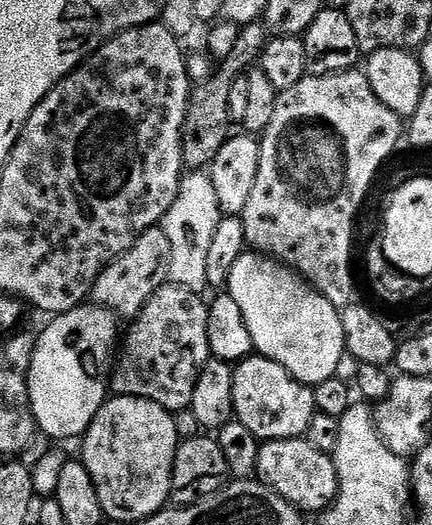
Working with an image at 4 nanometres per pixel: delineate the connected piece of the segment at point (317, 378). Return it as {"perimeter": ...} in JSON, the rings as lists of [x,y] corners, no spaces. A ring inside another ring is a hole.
{"perimeter":[[[247,250],[237,259],[235,266],[231,266],[227,295],[235,298],[239,310],[243,310],[243,322],[247,322],[247,330],[251,330],[256,355],[279,362],[279,366],[288,370],[300,384],[316,386],[338,375],[337,367],[347,356],[341,312],[331,306],[331,302],[327,302],[327,298],[323,298],[304,276],[297,275],[292,268],[272,256]]]}

